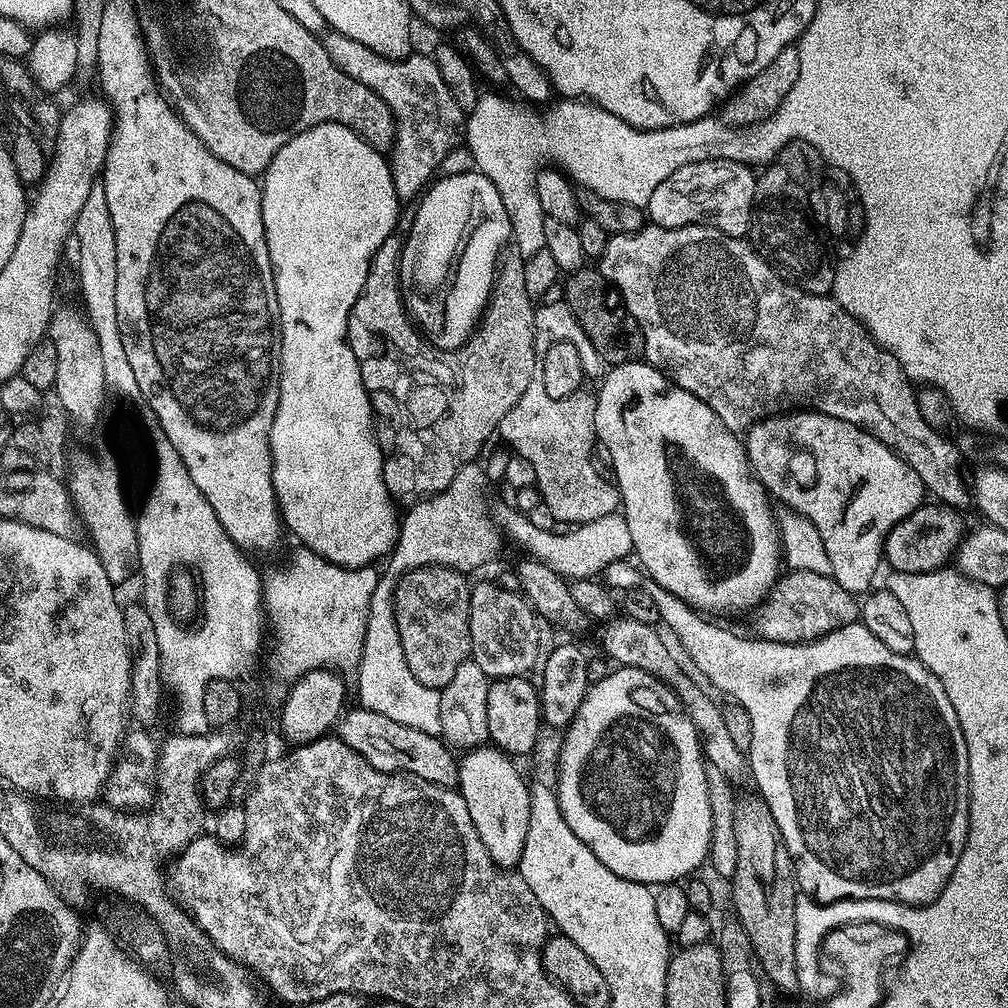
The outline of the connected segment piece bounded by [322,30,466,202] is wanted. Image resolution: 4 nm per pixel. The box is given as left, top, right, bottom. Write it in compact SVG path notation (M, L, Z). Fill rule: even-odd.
M325 31L322 39L326 54L330 54L338 70L374 90L390 106L396 120L396 138L390 149L394 190L401 202L415 201L433 183L446 156L461 143L466 113L454 102L454 94L446 90L446 82L442 82L431 55L409 54L403 60L387 60L374 54L370 46L362 46L362 42L354 42L354 38L346 38L341 32Z

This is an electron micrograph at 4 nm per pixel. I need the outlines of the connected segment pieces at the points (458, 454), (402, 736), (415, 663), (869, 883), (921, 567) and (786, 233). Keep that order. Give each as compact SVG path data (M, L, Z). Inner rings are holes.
M515 246L504 248L487 307L472 333L472 348L464 352L464 360L468 360L468 396L460 396L460 404L456 404L460 412L456 412L452 420L444 420L444 440L440 440L440 448L448 448L448 452L424 452L420 440L412 444L408 436L399 436L400 426L396 427L397 435L391 438L382 430L375 433L384 458L384 481L394 498L406 494L422 498L446 490L446 486L454 482L454 474L477 459L476 455L499 429L510 406L522 398L526 386L530 386L533 376L537 375L536 308L530 294L526 294L524 261L525 257ZM456 432L464 432L464 436L456 440Z
M359 706L345 711L338 721L338 735L350 750L354 750L370 766L383 772L394 772L417 776L431 784L443 788L456 788L460 778L460 766L457 757L452 757L449 745L440 736L422 734L422 730L414 730L414 726L402 726L402 722L393 722L382 714L374 714L374 710L366 710Z
M430 564L406 572L396 581L396 593L392 596L392 609L398 622L398 638L402 638L402 650L406 654L406 666L422 686L434 689L445 688L454 678L458 666L472 655L471 648L471 592L469 577L457 568L444 568L441 564Z
M649 579L643 585L642 592L658 606L659 623L676 635L681 648L679 651L688 655L687 663L697 664L701 674L705 676L703 679L717 693L720 691L728 696L736 696L737 702L744 707L748 724L752 727L748 748L746 744L746 764L750 769L750 776L752 772L756 779L755 791L766 802L766 806L770 806L770 814L774 814L780 838L788 847L788 855L792 857L794 880L799 891L817 904L835 904L838 900L896 900L900 904L913 906L934 903L954 874L958 858L964 852L964 843L968 840L966 738L962 734L958 714L954 714L954 706L950 706L950 698L946 698L946 690L940 679L926 665L921 664L915 655L903 656L882 646L882 642L878 642L878 638L874 638L874 634L870 634L870 630L866 630L862 622L842 626L841 629L805 644L782 644L763 638L747 640L728 628L711 624L707 615L682 602L682 598L670 594L670 590L658 586L658 582Z
M925 502L915 508L910 515L884 540L884 556L891 571L906 574L922 574L923 572L939 572L960 551L960 545L966 537L964 520L957 509L939 502Z
M799 142L786 145L776 159L759 173L750 229L750 243L760 257L780 277L810 296L831 293L837 265L828 249L825 229L818 220L816 225L812 217L812 196L808 193L808 187L819 178L820 168L821 158L814 146Z

